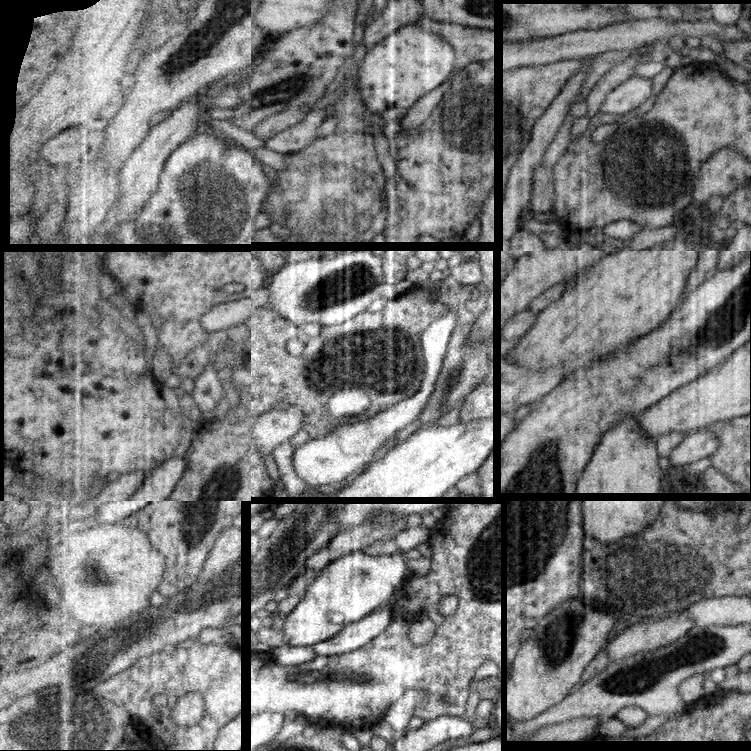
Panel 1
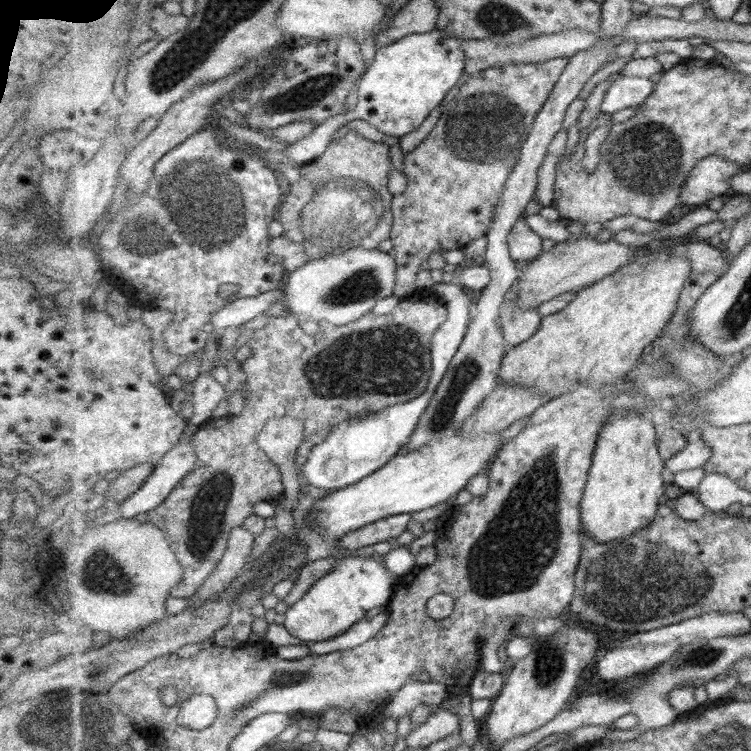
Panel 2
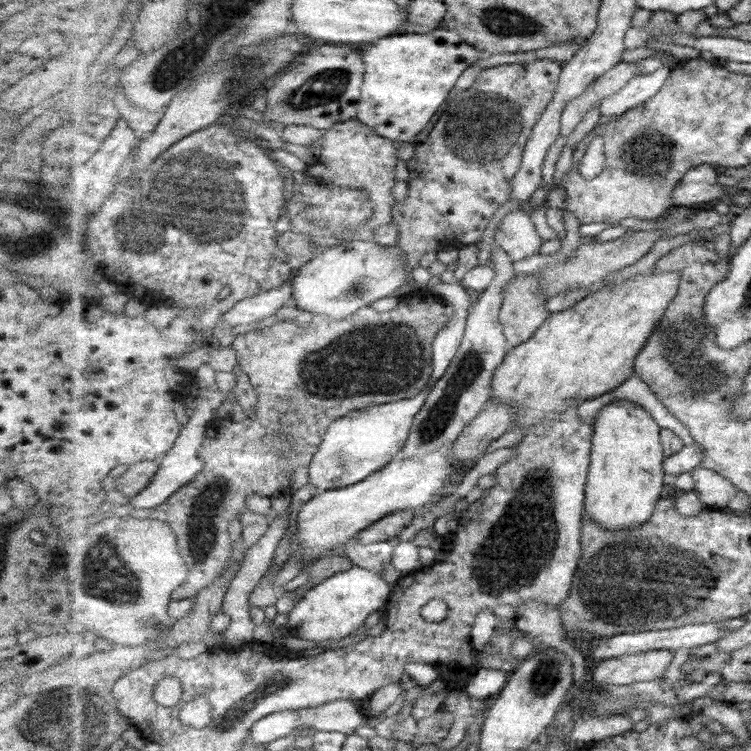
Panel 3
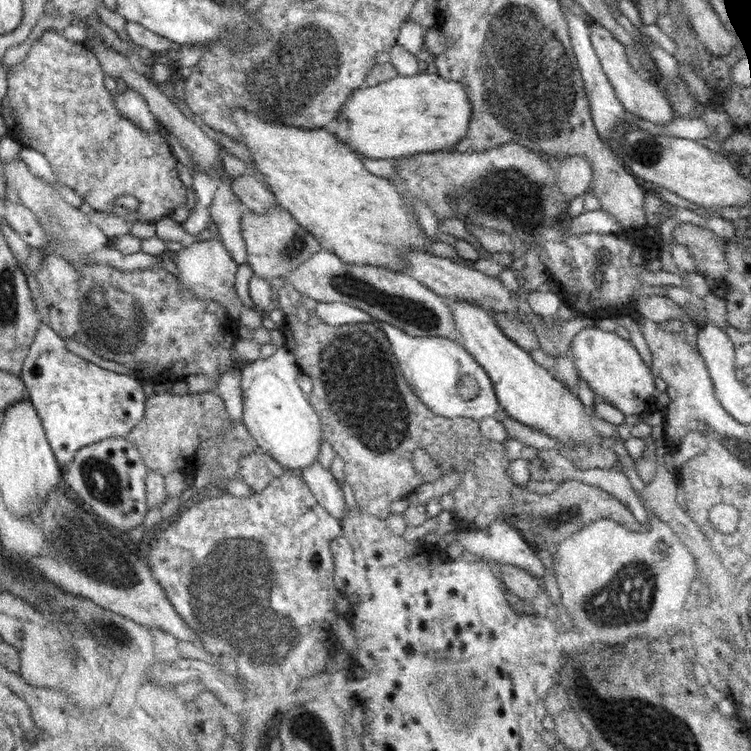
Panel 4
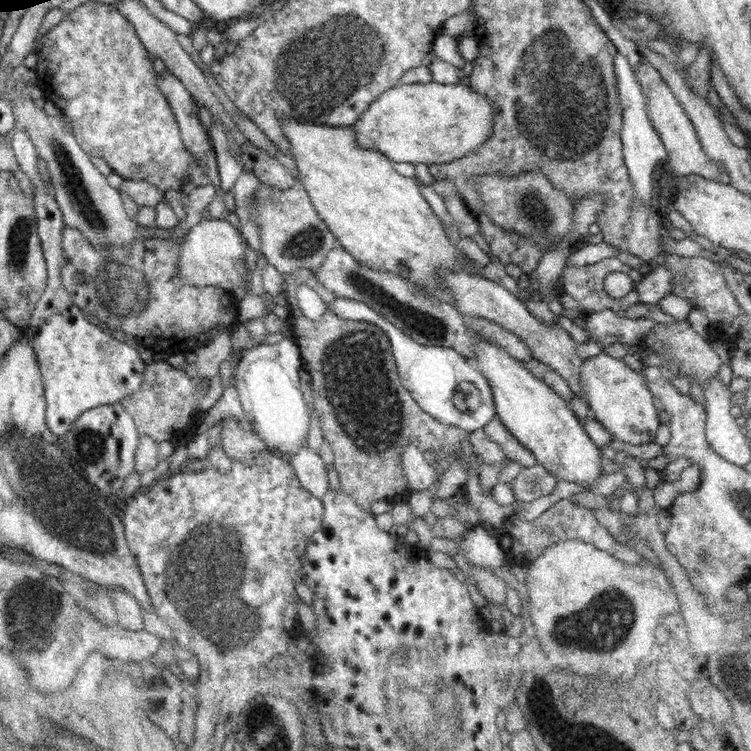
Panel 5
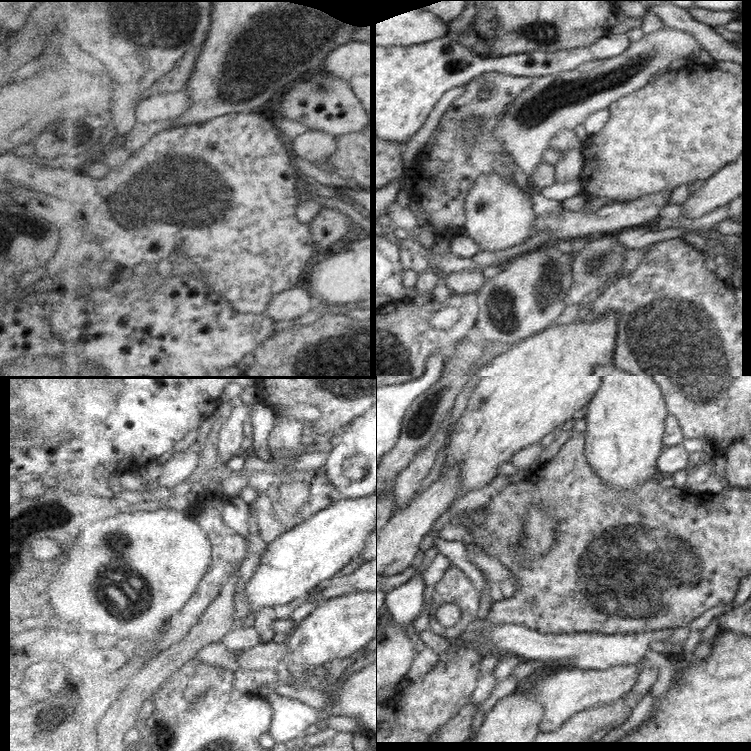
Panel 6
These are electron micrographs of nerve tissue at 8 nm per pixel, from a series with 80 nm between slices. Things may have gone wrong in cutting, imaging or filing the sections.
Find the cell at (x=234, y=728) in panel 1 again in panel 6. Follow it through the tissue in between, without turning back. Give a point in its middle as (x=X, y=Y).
(x=291, y=718)

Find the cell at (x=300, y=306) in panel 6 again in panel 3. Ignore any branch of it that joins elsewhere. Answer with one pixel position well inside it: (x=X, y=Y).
(x=251, y=311)

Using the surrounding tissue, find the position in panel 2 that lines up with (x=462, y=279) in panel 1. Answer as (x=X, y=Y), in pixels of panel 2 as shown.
(x=470, y=283)

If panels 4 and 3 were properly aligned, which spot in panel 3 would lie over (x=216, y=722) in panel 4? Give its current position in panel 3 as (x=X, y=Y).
(x=67, y=152)

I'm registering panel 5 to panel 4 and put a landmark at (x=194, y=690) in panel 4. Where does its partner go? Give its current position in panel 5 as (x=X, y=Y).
(x=158, y=667)

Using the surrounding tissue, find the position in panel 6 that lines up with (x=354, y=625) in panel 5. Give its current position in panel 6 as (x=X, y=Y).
(x=122, y=335)

